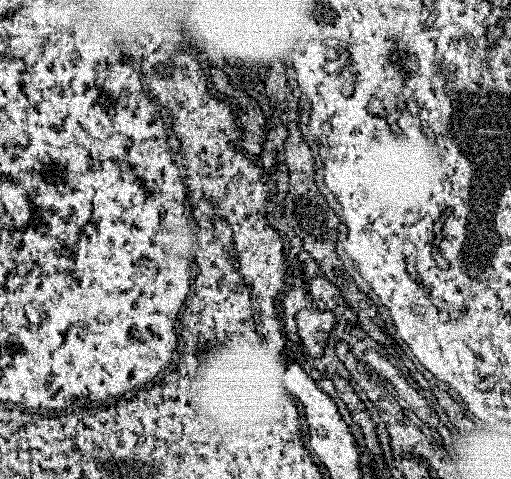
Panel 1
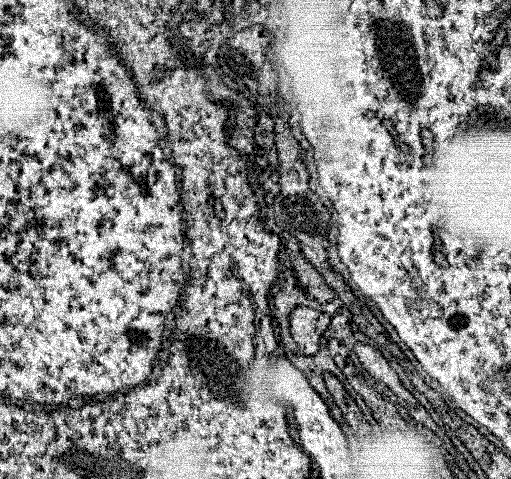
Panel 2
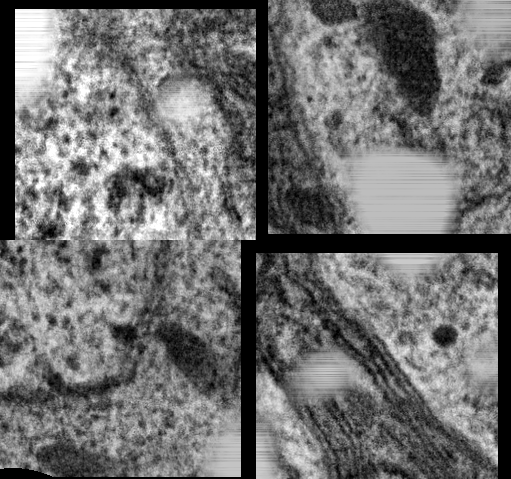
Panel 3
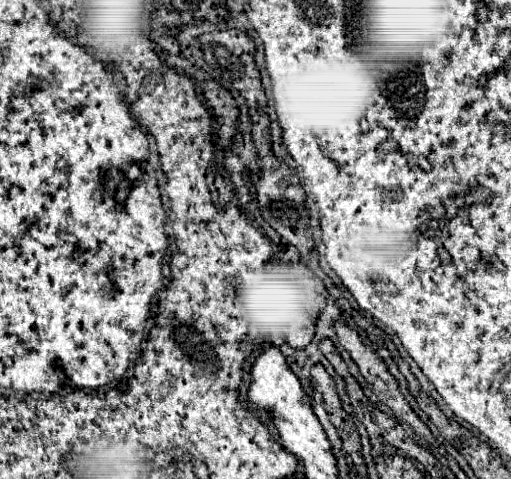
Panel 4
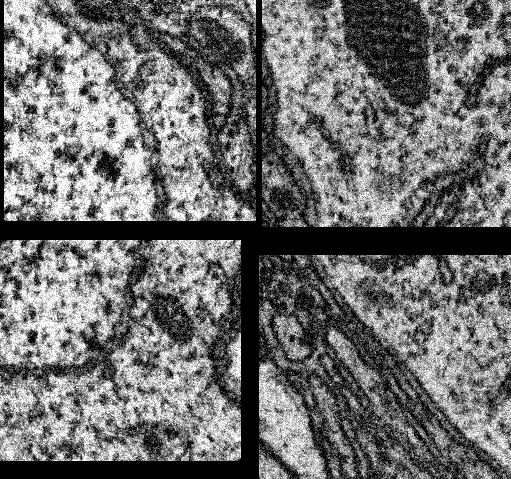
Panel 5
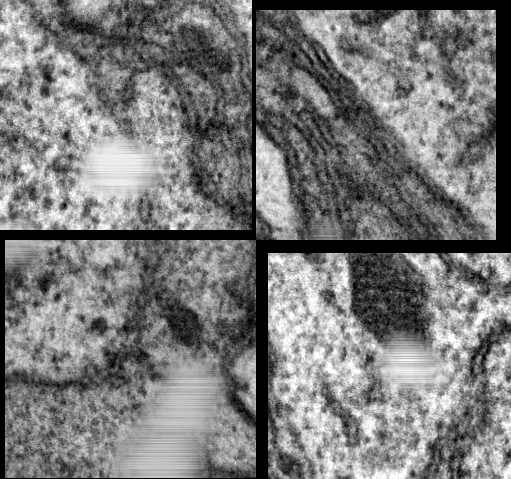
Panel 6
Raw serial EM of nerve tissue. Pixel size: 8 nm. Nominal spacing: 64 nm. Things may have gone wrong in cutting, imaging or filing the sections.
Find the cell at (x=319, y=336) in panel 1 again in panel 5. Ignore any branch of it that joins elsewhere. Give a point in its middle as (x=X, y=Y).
(x=289, y=332)

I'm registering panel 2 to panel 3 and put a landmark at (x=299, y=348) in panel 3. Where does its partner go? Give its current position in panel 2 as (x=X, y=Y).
(x=313, y=335)

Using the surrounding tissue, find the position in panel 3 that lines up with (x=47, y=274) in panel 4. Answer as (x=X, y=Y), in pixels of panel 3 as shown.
(x=32, y=271)

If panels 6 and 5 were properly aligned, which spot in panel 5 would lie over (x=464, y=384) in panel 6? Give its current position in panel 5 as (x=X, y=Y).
(x=458, y=119)

